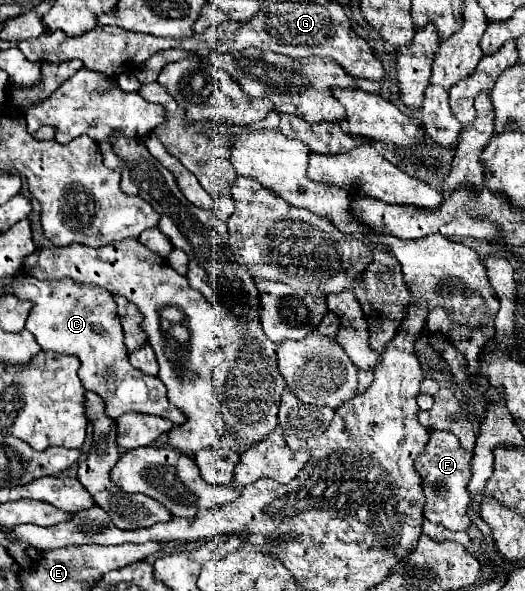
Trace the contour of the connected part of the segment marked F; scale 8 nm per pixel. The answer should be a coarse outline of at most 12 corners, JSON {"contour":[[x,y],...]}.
{"contour":[[433,430],[415,468],[423,516],[467,530],[471,454]]}

